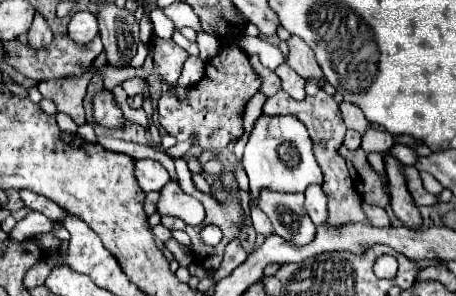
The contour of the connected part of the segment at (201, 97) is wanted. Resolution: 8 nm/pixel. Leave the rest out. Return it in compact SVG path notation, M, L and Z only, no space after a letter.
M235 44L221 46L217 56L205 66L205 74L199 80L199 84L191 88L187 100L177 100L173 90L159 100L159 124L167 130L167 134L175 136L177 142L195 136L197 144L203 150L221 152L231 140L241 138L243 120L239 118L239 114L245 110L245 104L257 90L259 76L251 70L249 58L243 54L243 50Z

